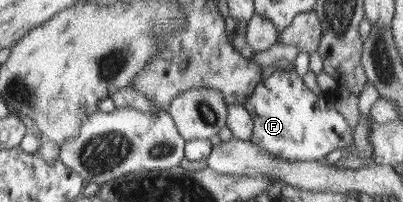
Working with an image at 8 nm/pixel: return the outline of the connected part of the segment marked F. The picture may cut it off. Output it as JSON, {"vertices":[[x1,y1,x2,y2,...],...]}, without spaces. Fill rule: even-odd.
{"vertices":[[268,70,261,80,255,85,250,97,242,104,249,113,252,120,252,133,248,138,255,146,264,150,266,154,272,154,274,158,281,160,305,160,319,161,335,148,343,148,343,152,352,143,352,131,345,119,335,111,333,101,337,95,337,90,319,96,315,95,309,88,305,87,295,71]]}

